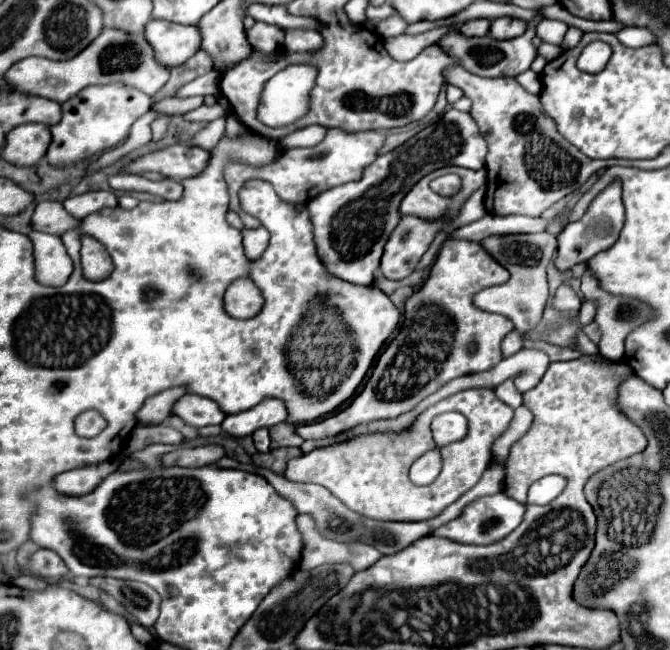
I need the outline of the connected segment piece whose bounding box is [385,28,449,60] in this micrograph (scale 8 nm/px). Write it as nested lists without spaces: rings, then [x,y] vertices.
[[[435,28],[423,34],[401,34],[401,36],[393,36],[385,40],[385,48],[387,52],[395,58],[395,60],[411,60],[415,58],[423,48],[435,44],[435,40],[439,40],[439,36],[443,36],[443,32],[447,32],[449,28]]]

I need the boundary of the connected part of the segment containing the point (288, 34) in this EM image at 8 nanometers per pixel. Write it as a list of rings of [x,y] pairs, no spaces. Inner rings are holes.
[[[303,28],[285,30],[285,48],[291,52],[315,50],[319,48],[319,44],[321,44],[321,34],[315,30],[303,30]]]

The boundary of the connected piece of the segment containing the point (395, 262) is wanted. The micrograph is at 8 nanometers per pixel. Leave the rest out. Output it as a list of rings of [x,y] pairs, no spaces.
[[[413,216],[401,218],[397,228],[391,232],[385,252],[381,258],[381,272],[389,280],[403,280],[407,278],[421,256],[427,252],[431,240],[439,230],[443,230],[445,220],[419,220]]]

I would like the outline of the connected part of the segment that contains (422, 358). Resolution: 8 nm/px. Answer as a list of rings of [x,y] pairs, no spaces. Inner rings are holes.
[[[447,240],[435,260],[425,284],[405,300],[405,320],[399,334],[381,352],[365,388],[353,402],[311,424],[299,424],[295,432],[305,438],[327,438],[347,428],[379,418],[395,418],[415,408],[425,396],[437,392],[443,384],[465,374],[489,370],[503,360],[501,340],[513,330],[505,316],[481,312],[473,306],[473,294],[509,280],[509,272],[497,264],[477,242]],[[475,344],[471,352],[469,346]]]

